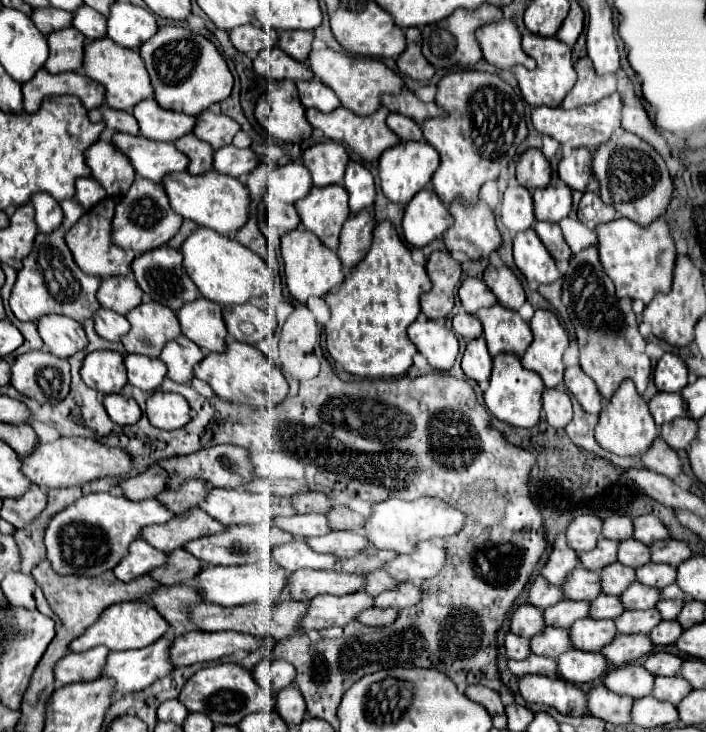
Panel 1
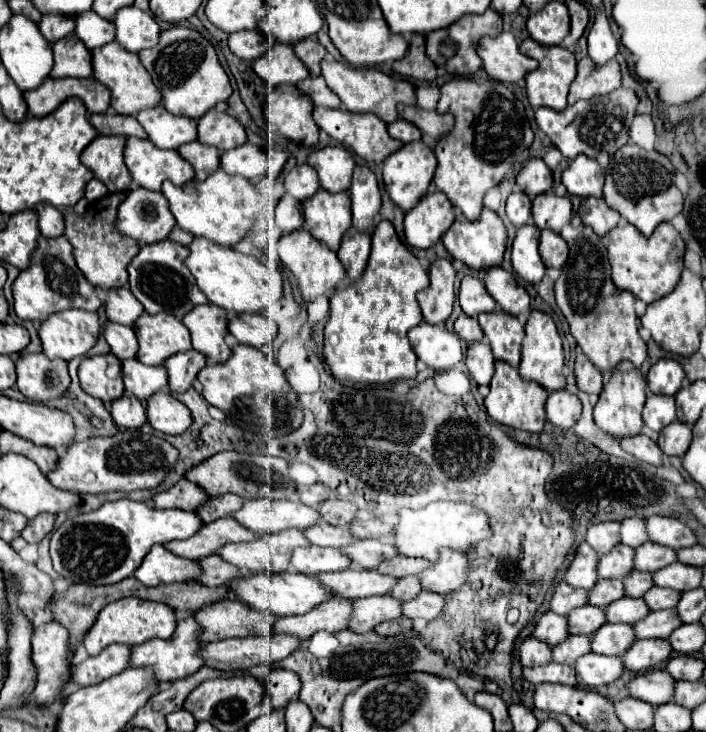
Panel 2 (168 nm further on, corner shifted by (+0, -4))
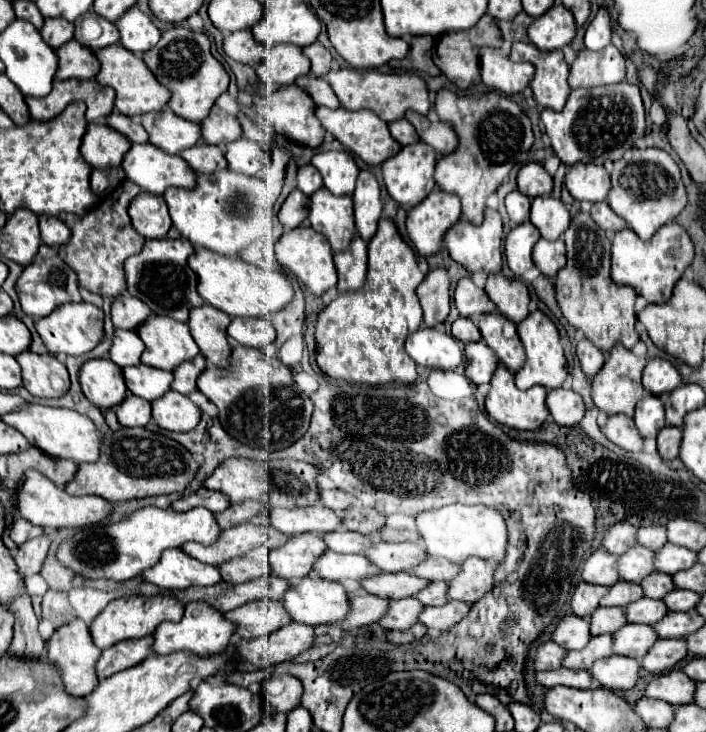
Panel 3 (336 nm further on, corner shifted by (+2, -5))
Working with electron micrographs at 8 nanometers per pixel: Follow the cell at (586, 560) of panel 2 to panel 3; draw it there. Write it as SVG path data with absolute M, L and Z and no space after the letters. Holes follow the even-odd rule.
M598 548L584 564L582 570L582 580L590 584L602 584L602 586L612 586L614 582L620 580L618 576L618 556L610 554L604 548Z

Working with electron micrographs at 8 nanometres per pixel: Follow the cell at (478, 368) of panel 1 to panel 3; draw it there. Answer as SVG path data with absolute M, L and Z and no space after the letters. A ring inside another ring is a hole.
M472 342L466 344L466 376L478 386L484 382L490 382L496 366L498 366L498 358L494 358L494 352L486 346L486 342Z

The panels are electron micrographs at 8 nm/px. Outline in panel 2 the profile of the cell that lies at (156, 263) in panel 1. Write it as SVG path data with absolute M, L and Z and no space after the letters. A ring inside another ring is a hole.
M170 239L144 245L140 253L130 261L128 275L130 275L130 289L140 299L144 309L148 313L172 313L174 317L182 319L184 313L194 309L200 303L206 303L206 295L196 287L196 281L192 273L184 265L184 257L188 255L188 249L180 243L174 243Z

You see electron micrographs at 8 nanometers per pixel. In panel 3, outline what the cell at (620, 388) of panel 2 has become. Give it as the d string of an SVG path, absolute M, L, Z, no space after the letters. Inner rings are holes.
M616 344L610 350L610 354L608 354L604 366L600 368L598 376L592 378L592 400L594 400L594 404L602 412L606 412L608 416L610 414L620 414L620 412L634 416L636 402L644 398L644 388L642 388L642 382L640 382L644 366L646 366L644 358L636 356L632 350L624 348L622 344Z

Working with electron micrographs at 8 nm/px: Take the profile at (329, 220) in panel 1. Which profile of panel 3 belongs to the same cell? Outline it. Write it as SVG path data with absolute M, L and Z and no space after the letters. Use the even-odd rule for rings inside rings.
M322 188L310 200L312 200L310 204L312 228L328 238L334 252L350 248L350 242L356 236L352 198L334 196L326 188Z

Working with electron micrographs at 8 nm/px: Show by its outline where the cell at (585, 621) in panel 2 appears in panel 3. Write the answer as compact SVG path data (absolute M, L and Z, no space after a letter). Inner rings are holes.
M598 608L590 618L590 630L594 636L598 634L614 634L622 626L626 626L624 608Z

